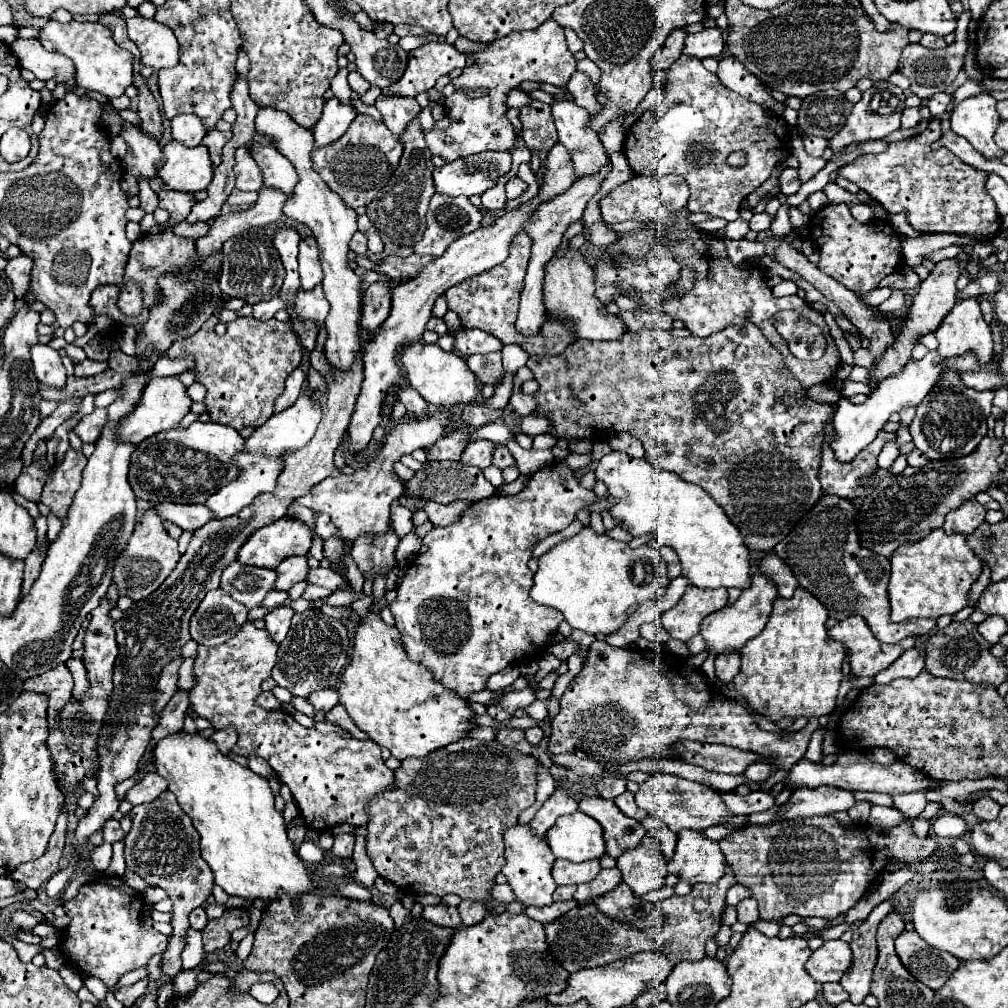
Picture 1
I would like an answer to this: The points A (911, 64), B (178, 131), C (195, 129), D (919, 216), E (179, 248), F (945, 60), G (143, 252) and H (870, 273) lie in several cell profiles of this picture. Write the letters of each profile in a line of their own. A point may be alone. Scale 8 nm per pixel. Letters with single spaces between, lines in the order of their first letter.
A F
B C
D
E G
H

